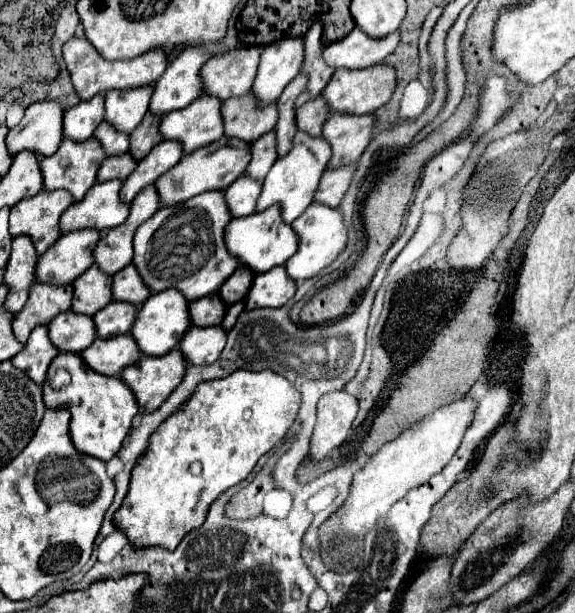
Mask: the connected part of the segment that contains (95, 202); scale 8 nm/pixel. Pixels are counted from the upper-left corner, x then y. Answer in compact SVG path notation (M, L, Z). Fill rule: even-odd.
M122 180L94 184L92 190L88 190L88 194L84 196L84 200L72 204L72 208L62 214L62 234L82 228L110 230L120 226L130 214L130 204L120 202L120 188Z

